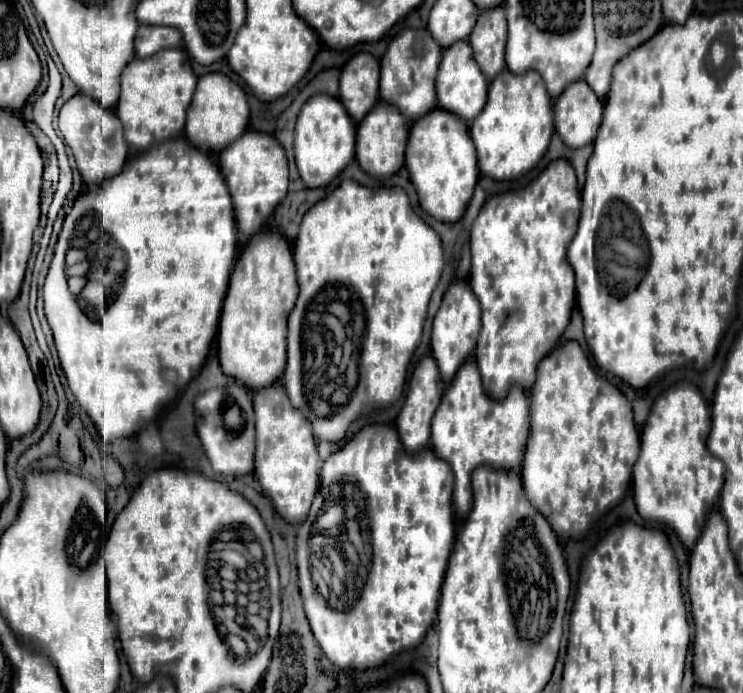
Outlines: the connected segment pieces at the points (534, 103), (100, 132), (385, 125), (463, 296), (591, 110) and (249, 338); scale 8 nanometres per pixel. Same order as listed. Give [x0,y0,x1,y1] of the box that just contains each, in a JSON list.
[[471,71,553,181],[59,93,127,187],[355,101,409,177],[431,283,481,383],[555,81,603,147],[219,231,297,391]]

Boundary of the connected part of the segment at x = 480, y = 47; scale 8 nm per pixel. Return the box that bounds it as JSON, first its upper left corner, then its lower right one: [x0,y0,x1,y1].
[469,7,507,81]

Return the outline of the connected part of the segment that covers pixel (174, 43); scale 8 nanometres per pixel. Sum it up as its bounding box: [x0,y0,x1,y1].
[135,25,181,57]

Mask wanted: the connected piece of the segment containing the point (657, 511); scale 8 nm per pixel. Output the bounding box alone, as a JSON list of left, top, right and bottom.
[632,383,725,549]

